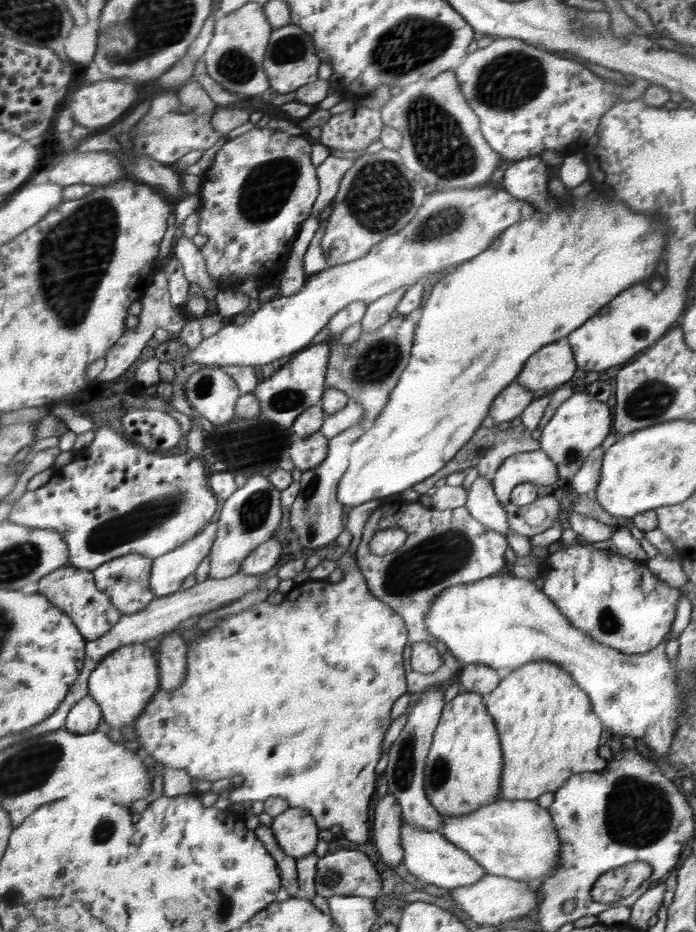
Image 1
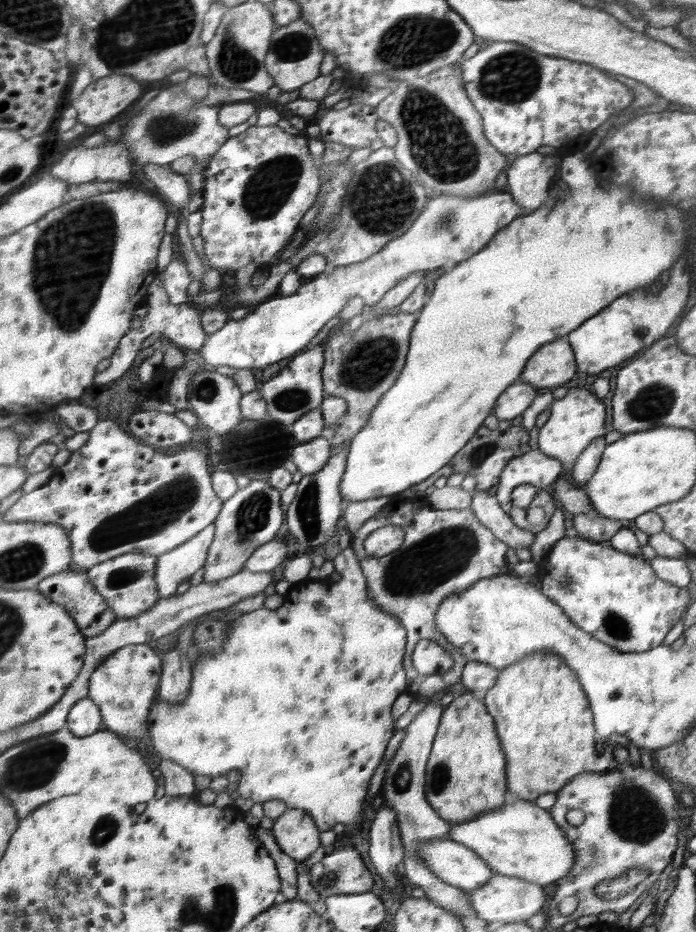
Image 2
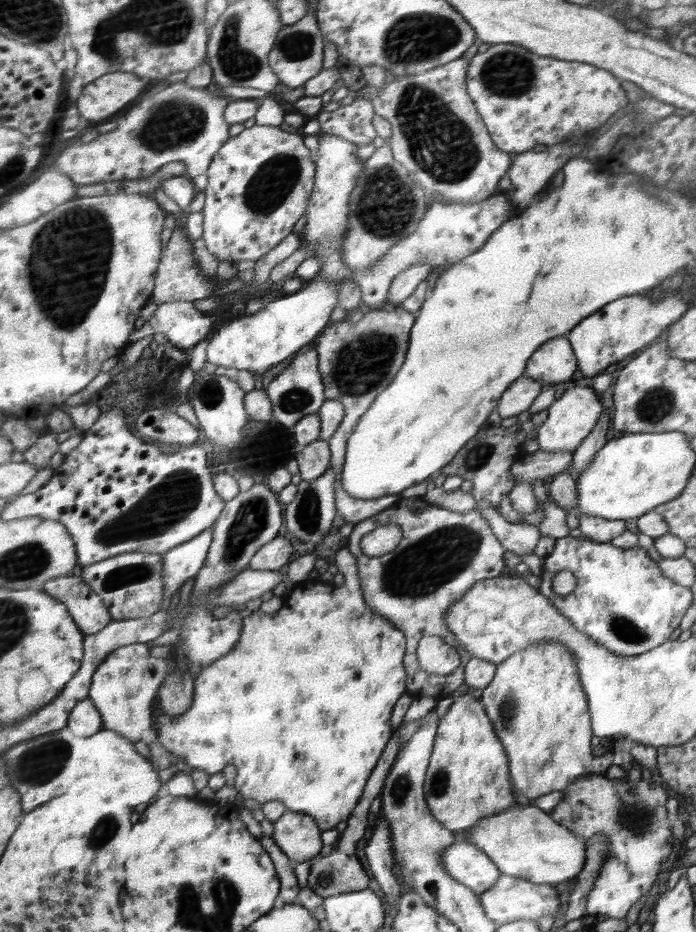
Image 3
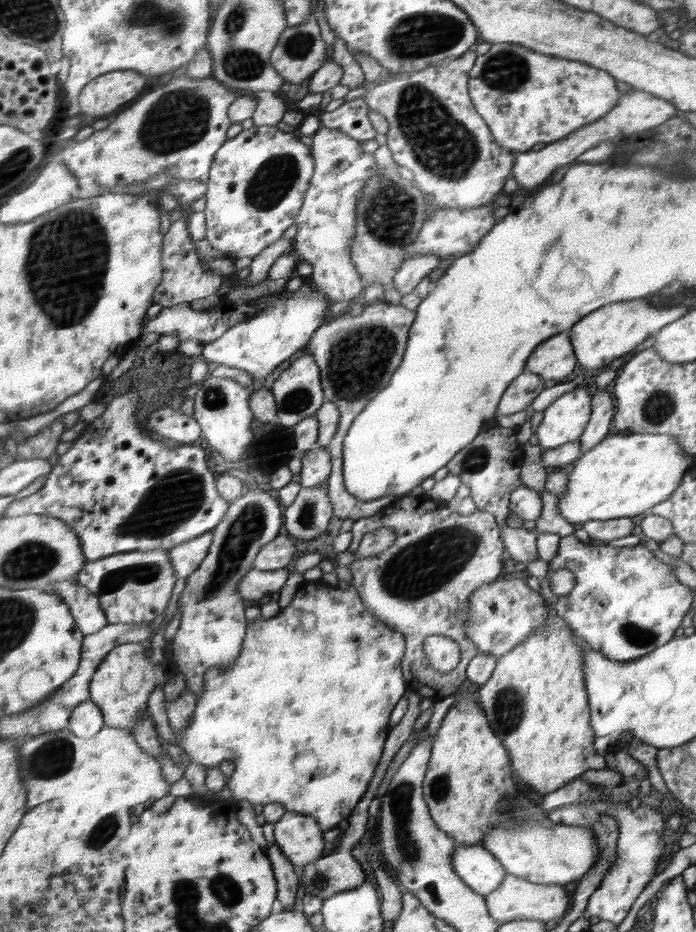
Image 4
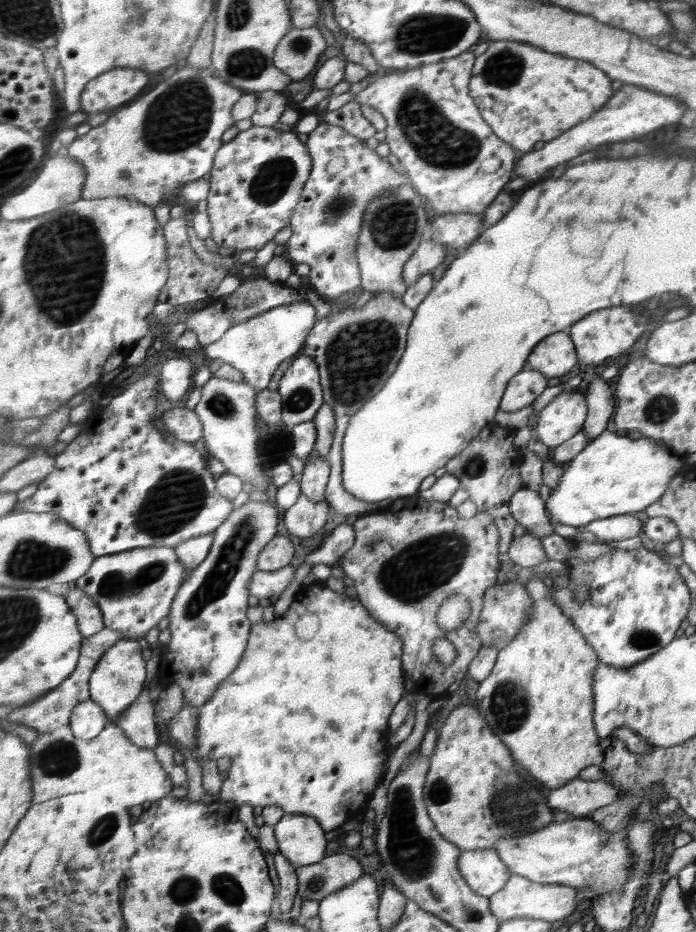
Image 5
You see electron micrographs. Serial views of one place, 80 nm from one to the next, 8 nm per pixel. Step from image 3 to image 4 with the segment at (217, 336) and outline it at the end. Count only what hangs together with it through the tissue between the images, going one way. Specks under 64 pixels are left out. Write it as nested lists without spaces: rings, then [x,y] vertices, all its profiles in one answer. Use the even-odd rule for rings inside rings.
[[[319,289],[304,296],[278,301],[262,312],[230,327],[221,337],[204,344],[201,356],[207,361],[248,372],[254,380],[264,380],[282,360],[296,354],[308,344],[315,331],[324,322],[328,310],[328,297]]]

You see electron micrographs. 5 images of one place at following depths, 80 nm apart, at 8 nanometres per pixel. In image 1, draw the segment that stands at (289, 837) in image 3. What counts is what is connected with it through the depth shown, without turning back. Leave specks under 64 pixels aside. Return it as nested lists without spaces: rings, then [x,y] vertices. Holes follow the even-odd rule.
[[[289,806],[273,817],[270,828],[280,848],[292,858],[306,857],[317,847],[319,827],[308,809]]]

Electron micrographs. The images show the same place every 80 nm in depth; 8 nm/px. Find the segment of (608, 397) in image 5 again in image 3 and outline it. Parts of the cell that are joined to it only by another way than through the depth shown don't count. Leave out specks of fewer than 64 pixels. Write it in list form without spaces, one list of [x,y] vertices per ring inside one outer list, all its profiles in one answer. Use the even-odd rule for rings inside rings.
[[[608,404],[607,408],[601,413],[601,420],[593,428],[593,432],[573,452],[572,465],[570,466],[570,472],[573,475],[578,475],[583,470],[586,470],[594,456],[596,456],[596,453],[607,443],[604,436],[606,436],[608,426],[610,426],[610,418],[608,418],[610,411],[612,411],[612,405]]]

